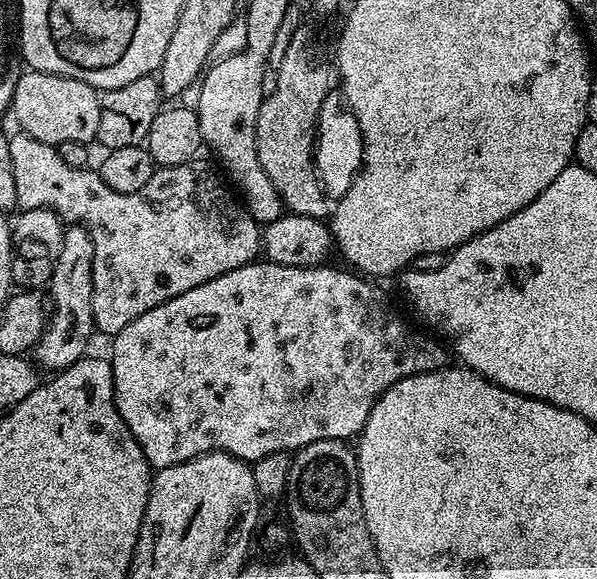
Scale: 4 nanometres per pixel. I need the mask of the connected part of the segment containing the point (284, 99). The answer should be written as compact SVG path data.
M294 31L280 58L276 87L273 90L271 87L265 93L257 118L258 161L270 183L274 184L277 196L283 202L283 209L289 214L321 220L327 219L330 214L330 202L325 197L313 162L316 119L329 89L328 70L312 53L307 32Z

